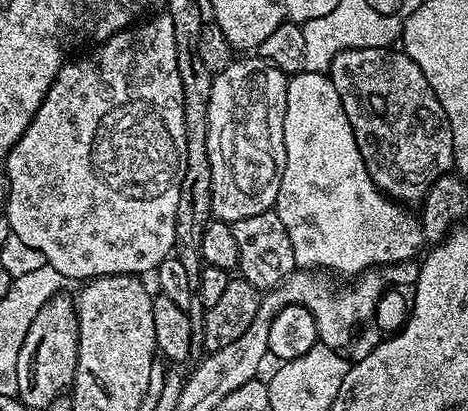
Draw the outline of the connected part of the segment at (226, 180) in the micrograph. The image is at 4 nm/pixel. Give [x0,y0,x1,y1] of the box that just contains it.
[208,56,288,223]

